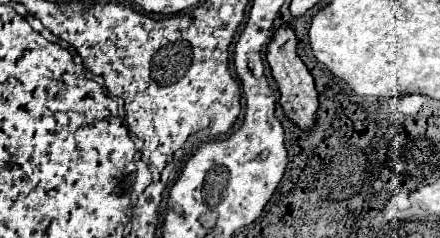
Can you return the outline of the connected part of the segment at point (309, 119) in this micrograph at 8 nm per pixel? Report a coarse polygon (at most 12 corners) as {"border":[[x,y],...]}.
{"border":[[279,26],[267,62],[287,118],[315,124],[313,76],[295,52],[295,32]]}

